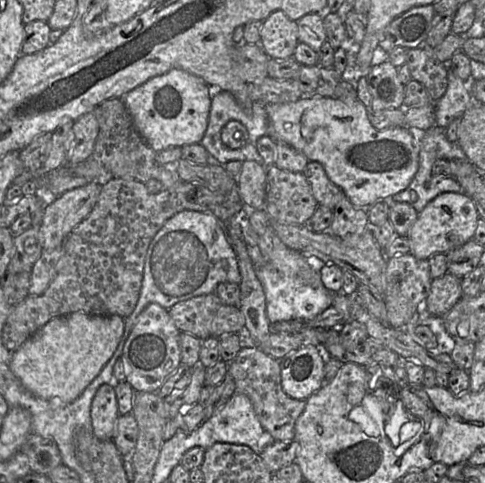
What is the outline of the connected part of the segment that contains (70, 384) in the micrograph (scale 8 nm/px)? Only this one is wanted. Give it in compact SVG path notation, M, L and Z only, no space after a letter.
M74 312L55 317L12 353L10 369L22 385L34 395L46 400L71 403L82 394L110 360L119 345L124 329L125 319L119 315Z

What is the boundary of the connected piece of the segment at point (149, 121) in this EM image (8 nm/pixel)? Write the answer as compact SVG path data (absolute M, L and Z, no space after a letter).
M181 69L157 75L128 92L123 101L135 128L157 153L200 143L208 126L213 89L200 77Z

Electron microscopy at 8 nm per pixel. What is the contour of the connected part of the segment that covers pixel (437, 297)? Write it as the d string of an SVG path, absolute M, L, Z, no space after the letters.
M448 272L433 279L424 310L431 316L443 317L462 298L461 282L461 278Z

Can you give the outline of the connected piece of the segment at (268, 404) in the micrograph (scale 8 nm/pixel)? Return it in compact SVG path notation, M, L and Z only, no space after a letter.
M242 346L237 356L228 363L228 372L235 381L235 393L242 393L250 399L260 424L273 436L275 441L293 440L295 434L295 423L305 409L306 400L296 400L290 398L283 391L280 361L267 355L257 346Z

